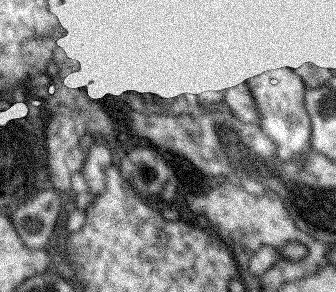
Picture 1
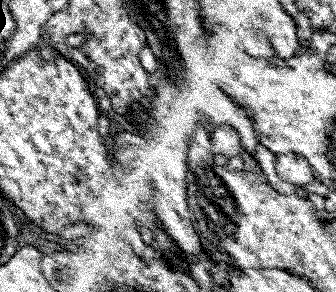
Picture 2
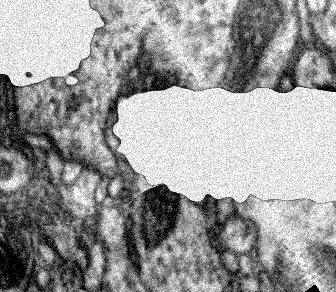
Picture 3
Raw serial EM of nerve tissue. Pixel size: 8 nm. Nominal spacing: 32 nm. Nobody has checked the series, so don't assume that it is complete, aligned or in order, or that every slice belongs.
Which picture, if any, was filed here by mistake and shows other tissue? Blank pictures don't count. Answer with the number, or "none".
none

